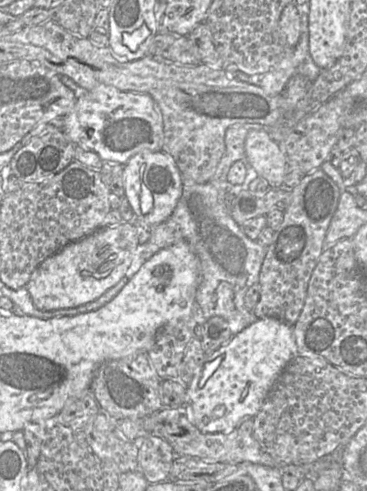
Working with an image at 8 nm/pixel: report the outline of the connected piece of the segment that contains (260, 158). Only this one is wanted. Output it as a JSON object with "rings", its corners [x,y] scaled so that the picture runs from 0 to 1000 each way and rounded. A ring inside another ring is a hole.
{"rings":[[[687,263],[668,287],[668,328],[684,336],[703,358],[719,363],[736,383],[771,383],[779,354],[779,318],[766,310],[757,291],[747,287],[722,263]]]}

